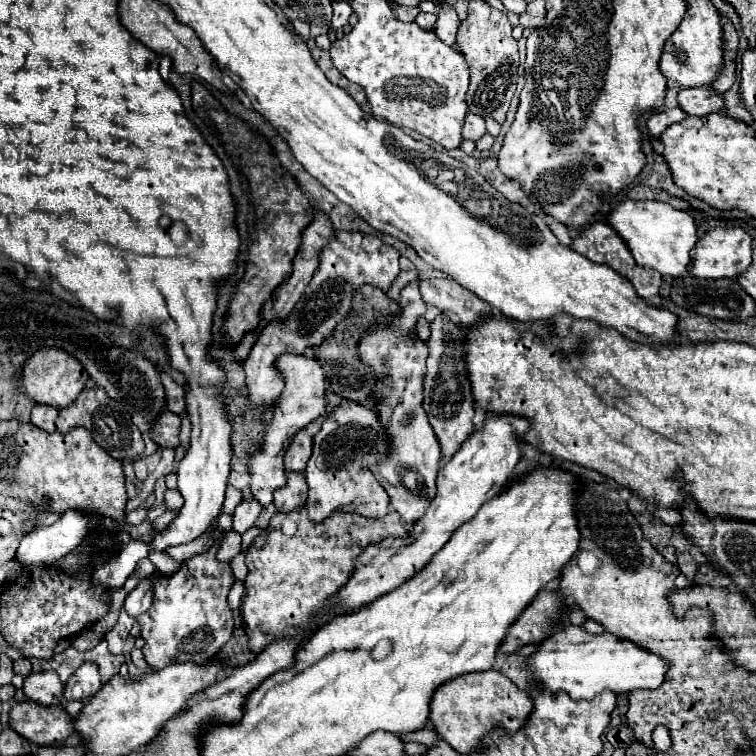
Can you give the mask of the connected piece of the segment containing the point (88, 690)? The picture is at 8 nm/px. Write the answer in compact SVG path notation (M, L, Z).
M93 662L81 664L65 682L65 700L87 700L101 688L101 678Z

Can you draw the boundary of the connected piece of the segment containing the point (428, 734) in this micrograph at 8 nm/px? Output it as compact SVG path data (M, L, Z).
M421 728L421 732L411 732L409 736L401 736L403 742L419 742L425 746L433 746L437 742L437 732L433 728Z

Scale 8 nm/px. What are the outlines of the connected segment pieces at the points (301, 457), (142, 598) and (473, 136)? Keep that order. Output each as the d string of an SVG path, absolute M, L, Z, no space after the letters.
M301 430L293 438L293 444L289 446L289 450L285 454L285 470L303 474L305 466L307 466L307 460L311 456L311 446L313 446L313 438L307 436L305 430Z
M141 580L125 598L125 610L129 616L137 618L139 614L147 612L153 602L153 582Z
M469 112L467 118L465 118L465 124L463 124L463 138L465 138L465 140L473 140L473 142L477 142L485 132L487 132L487 128L485 128L485 120L483 120L481 116Z

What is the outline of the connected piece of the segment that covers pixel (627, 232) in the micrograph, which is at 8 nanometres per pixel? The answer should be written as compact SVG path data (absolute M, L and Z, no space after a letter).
M623 200L611 214L609 224L621 232L631 248L633 258L643 268L653 268L663 276L679 278L689 274L691 250L695 248L699 236L693 216L687 210L677 210L671 204L659 200Z

